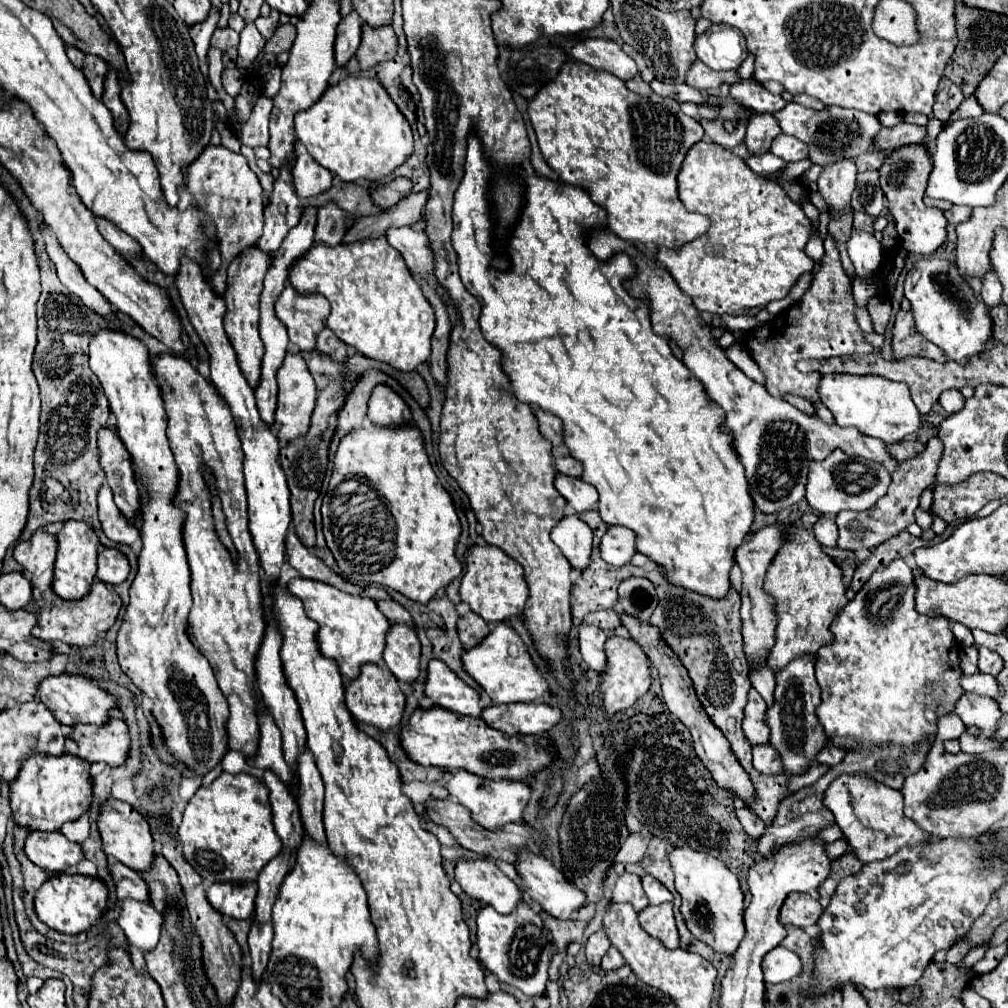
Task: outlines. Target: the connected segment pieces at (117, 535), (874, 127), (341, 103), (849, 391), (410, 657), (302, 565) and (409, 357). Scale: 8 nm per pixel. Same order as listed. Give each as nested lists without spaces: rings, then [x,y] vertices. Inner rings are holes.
[[[102,485],[98,491],[98,517],[108,539],[124,545],[142,543],[138,525],[130,523],[130,519],[124,517],[124,513],[116,507],[112,489],[108,485]]]
[[[788,103],[784,109],[776,111],[774,117],[780,121],[780,127],[784,133],[794,135],[808,145],[808,149],[810,149],[808,159],[822,167],[834,165],[842,159],[856,159],[858,155],[872,151],[874,137],[882,129],[882,123],[876,115],[864,113],[858,109],[836,107],[836,105],[830,105],[822,111],[814,111],[814,109],[806,109],[802,105],[798,105],[798,103]]]
[[[348,75],[330,85],[312,107],[296,113],[294,127],[296,139],[306,145],[308,153],[344,181],[356,181],[360,177],[380,181],[412,153],[410,123],[374,77]]]
[[[828,373],[820,383],[820,399],[834,413],[836,425],[856,427],[860,433],[898,443],[920,427],[920,413],[904,383],[884,379],[880,375],[848,375]]]
[[[392,625],[388,649],[384,651],[386,667],[402,683],[414,683],[420,675],[420,641],[406,625]]]
[[[294,531],[288,533],[286,551],[288,551],[288,555],[290,555],[290,565],[292,565],[294,569],[298,569],[298,571],[302,573],[302,577],[328,583],[328,585],[332,585],[332,587],[336,587],[336,589],[340,589],[340,591],[352,593],[352,595],[360,595],[360,597],[366,595],[366,589],[364,589],[364,587],[358,587],[358,585],[348,583],[344,577],[340,577],[338,573],[334,573],[320,557],[312,555],[312,553],[300,543],[300,539],[296,537]]]
[[[386,237],[364,239],[356,243],[338,243],[336,247],[318,241],[304,257],[294,261],[294,265],[288,269],[288,279],[300,293],[322,293],[332,305],[326,327],[330,327],[338,335],[338,339],[342,339],[346,345],[354,345],[366,357],[384,361],[400,371],[414,371],[420,363],[428,361],[430,339],[436,327],[434,309],[424,297],[422,287],[414,281],[404,257],[388,243]]]

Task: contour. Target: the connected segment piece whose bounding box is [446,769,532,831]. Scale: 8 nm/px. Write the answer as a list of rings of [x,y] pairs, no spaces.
[[[456,771],[454,777],[446,783],[448,793],[464,807],[472,811],[472,817],[482,825],[492,831],[508,825],[508,823],[520,823],[522,813],[530,801],[530,787],[522,781],[494,781],[494,779],[482,779],[470,771]]]

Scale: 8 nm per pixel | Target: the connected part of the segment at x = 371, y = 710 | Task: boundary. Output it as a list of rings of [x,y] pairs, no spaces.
[[[366,663],[360,671],[360,679],[346,683],[346,705],[354,719],[368,723],[376,729],[390,731],[400,725],[402,713],[406,707],[406,695],[400,689],[400,683],[386,667],[376,667],[374,663]]]

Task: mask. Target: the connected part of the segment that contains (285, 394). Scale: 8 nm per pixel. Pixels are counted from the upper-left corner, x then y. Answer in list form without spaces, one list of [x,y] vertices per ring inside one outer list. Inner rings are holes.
[[[288,353],[280,371],[278,371],[278,407],[276,407],[276,419],[274,419],[274,431],[278,439],[282,441],[292,441],[308,433],[310,427],[310,417],[316,401],[316,385],[314,379],[304,363],[300,359],[300,353]]]

